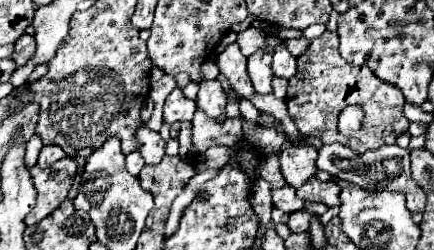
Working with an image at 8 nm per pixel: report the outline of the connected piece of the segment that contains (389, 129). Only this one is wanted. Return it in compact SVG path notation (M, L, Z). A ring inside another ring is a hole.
M325 31L321 37L313 39L307 53L297 59L297 73L289 79L287 89L289 113L303 135L319 137L323 143L343 143L357 153L379 149L385 143L393 145L395 139L409 129L409 121L403 115L403 105L405 97L397 87L379 83L379 79L371 75L371 69L365 65L353 67L339 55L339 37L331 31ZM349 105L361 105L365 109L363 127L353 137L345 137L337 129L337 117Z

